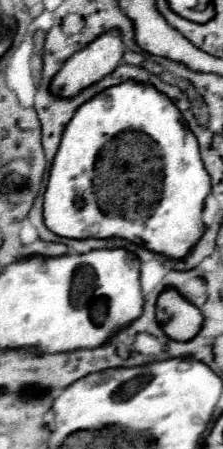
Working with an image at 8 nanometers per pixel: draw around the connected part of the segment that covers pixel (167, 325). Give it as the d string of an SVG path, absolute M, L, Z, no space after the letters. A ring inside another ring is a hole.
M165 289L157 299L157 321L171 339L189 341L199 333L203 315L175 289Z

